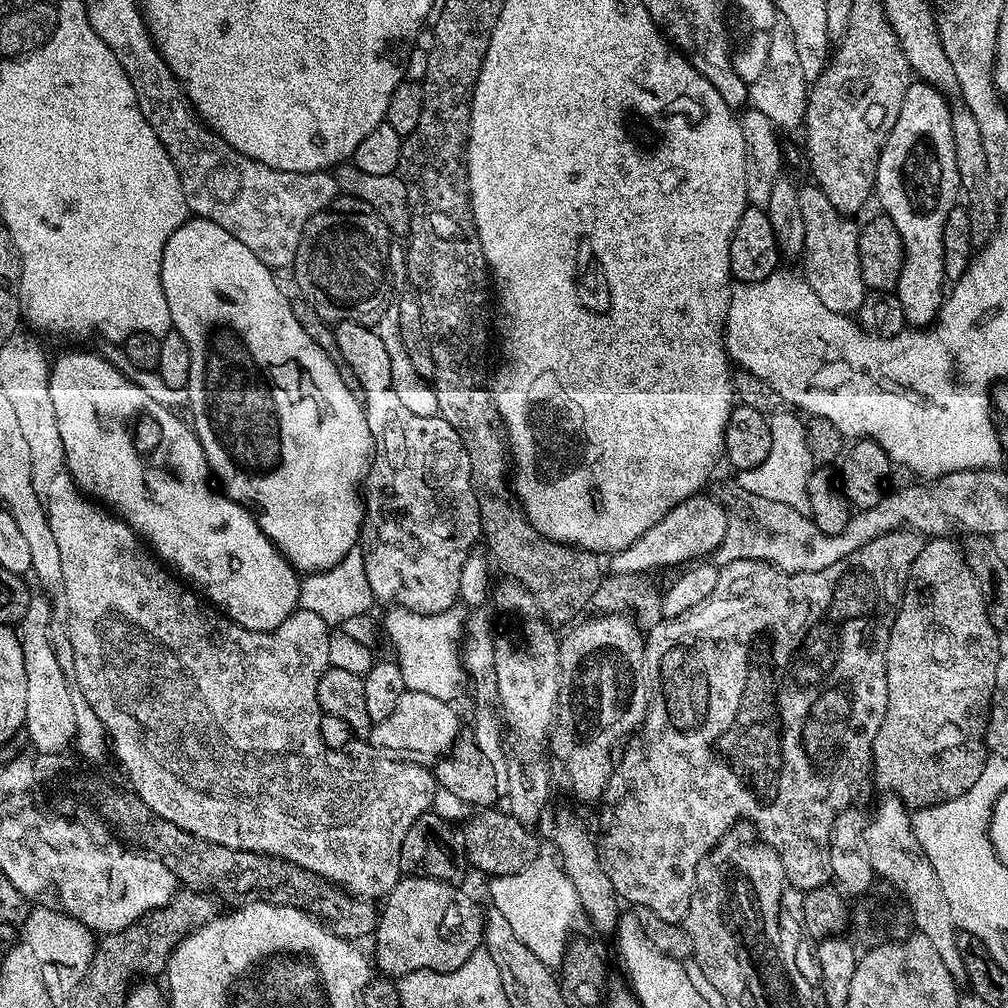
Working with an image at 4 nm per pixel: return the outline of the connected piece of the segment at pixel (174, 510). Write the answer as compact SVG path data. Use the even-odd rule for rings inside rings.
M64 352L57 360L53 359L51 361L50 367L49 392L51 401L54 402L58 433L61 434L62 446L65 450L66 471L72 477L73 482L80 487L81 492L111 510L121 520L125 520L136 531L137 536L148 545L149 549L165 565L171 566L185 581L195 585L219 611L223 612L229 620L233 620L238 626L242 626L246 630L273 632L290 613L296 611L299 605L301 577L296 569L292 567L292 563L276 549L275 544L272 544L270 538L260 529L255 516L238 502L234 502L224 495L223 491L214 487L213 481L210 479L206 454L202 450L199 438L196 437L195 431L185 421L184 425L175 416L177 413L171 407L161 404L159 399L155 395L151 396L142 385L127 380L106 357L95 356L92 352Z

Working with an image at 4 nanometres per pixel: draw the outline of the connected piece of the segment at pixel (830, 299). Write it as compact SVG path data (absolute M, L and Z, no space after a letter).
M815 183L803 185L798 194L802 218L806 222L806 242L802 253L806 286L822 298L826 310L845 314L859 313L866 295L862 266L858 258L860 224L851 215L838 211Z

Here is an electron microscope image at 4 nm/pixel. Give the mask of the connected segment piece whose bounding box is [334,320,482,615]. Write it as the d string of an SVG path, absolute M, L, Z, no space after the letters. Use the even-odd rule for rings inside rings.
M342 320L334 331L343 364L350 366L356 379L375 452L372 469L366 477L366 515L362 529L362 551L370 588L384 606L409 608L422 615L446 611L457 603L462 566L477 547L476 539L479 541L482 536L480 507L472 489L470 454L466 454L466 446L454 426L440 415L423 416L406 410L390 378L390 354L386 354L386 345L375 327Z

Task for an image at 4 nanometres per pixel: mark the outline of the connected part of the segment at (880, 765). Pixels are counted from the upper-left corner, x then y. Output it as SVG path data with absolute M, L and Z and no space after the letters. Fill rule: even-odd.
M932 538L925 543L922 554L914 558L912 569L908 575L908 583L904 595L900 597L900 607L896 609L896 617L890 630L890 638L886 646L886 686L888 687L888 709L886 718L882 718L882 726L874 738L872 747L871 775L876 776L876 784L881 793L897 796L909 806L928 808L932 804L941 804L947 800L958 798L978 782L978 774L982 774L984 764L990 755L988 745L984 743L984 731L988 728L988 712L992 708L994 694L994 674L998 674L1000 661L1000 638L997 625L988 617L988 608L980 593L980 587L970 578L968 563L961 545L955 544L952 538Z

